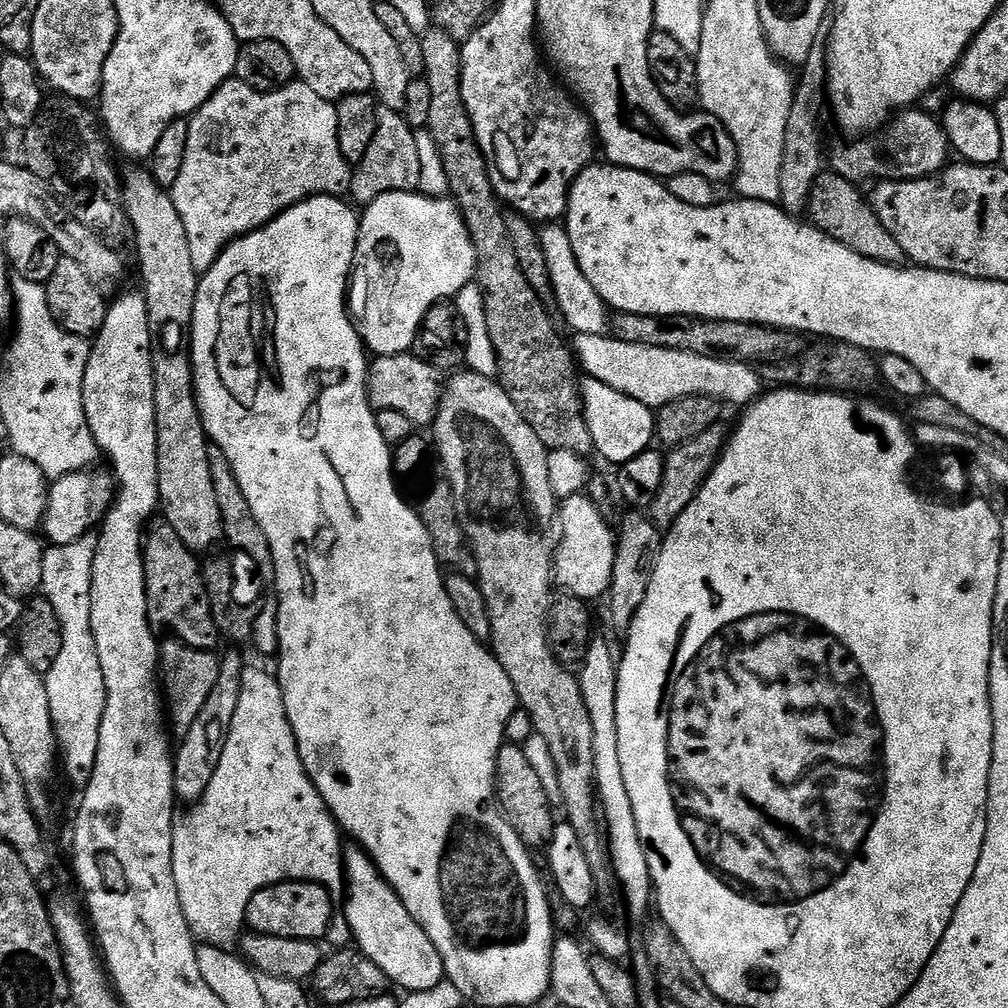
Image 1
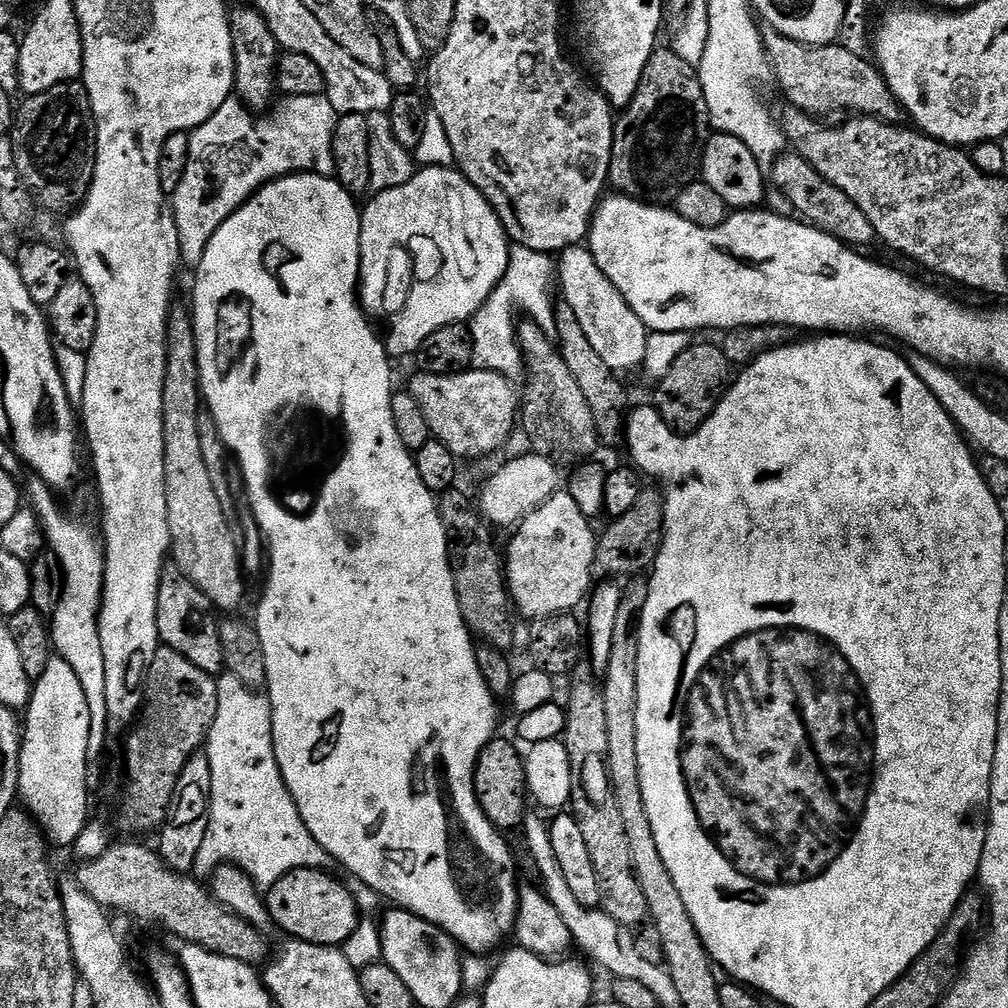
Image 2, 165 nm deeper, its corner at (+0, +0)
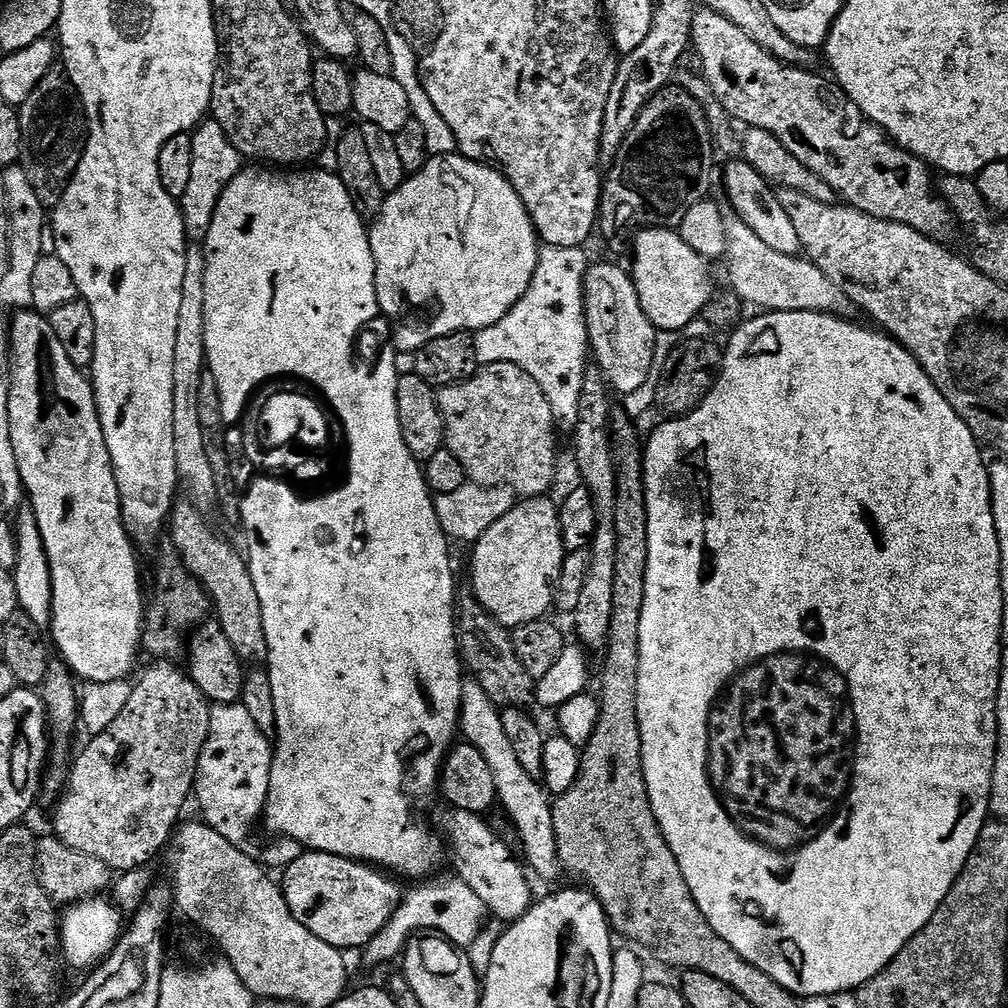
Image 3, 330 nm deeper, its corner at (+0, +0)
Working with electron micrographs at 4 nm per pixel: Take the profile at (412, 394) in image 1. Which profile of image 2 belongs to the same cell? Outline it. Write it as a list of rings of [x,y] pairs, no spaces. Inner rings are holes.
[[[473,367],[467,372],[455,372],[449,376],[430,374],[417,371],[416,377],[406,384],[407,391],[411,392],[414,402],[422,406],[422,414],[426,414],[426,422],[430,426],[433,437],[450,450],[461,461],[476,460],[479,456],[488,456],[496,452],[512,436],[512,427],[517,427],[521,397],[513,381],[508,380],[497,372],[487,372]]]

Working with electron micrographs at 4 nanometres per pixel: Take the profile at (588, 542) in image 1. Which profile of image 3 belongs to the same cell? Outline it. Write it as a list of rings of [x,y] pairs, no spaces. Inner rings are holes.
[[[547,495],[521,499],[470,548],[470,591],[485,611],[509,630],[545,619],[554,604],[556,580],[566,553],[558,526],[560,510],[548,499]]]

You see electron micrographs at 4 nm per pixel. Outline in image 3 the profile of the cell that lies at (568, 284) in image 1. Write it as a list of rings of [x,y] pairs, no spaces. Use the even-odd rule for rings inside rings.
[[[593,263],[584,279],[584,317],[588,323],[588,343],[591,355],[600,369],[608,387],[613,393],[636,392],[648,380],[652,372],[652,363],[656,360],[656,336],[658,329],[652,325],[650,318],[642,310],[642,302],[638,298],[636,283],[631,275],[624,272],[616,264]]]

